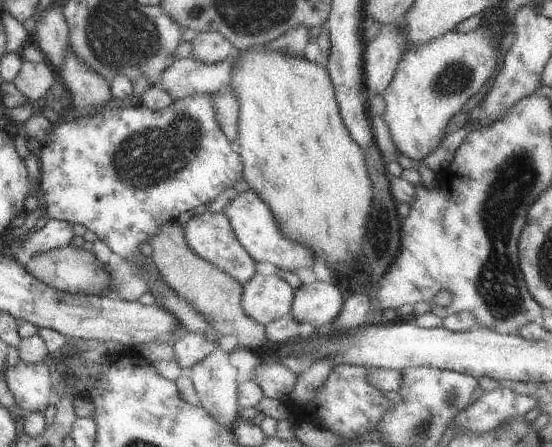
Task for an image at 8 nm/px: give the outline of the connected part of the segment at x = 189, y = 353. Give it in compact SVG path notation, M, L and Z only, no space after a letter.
M187 333L172 346L174 347L174 361L185 372L219 348L218 343L214 343L206 339L205 335L197 333Z

